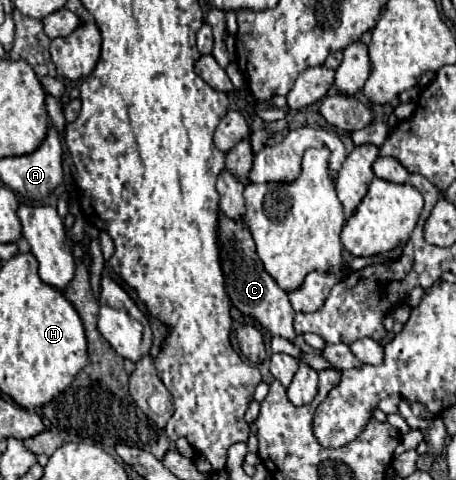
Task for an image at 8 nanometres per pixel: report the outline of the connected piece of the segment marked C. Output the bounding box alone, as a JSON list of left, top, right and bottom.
[219,215,297,343]

